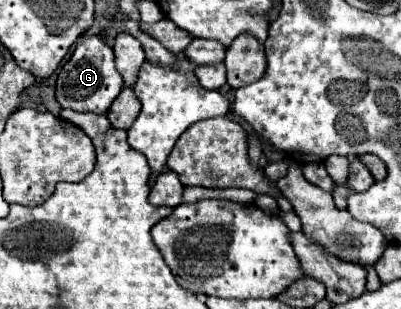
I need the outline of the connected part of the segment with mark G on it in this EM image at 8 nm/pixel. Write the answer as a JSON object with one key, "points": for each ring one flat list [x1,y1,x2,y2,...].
{"points":[[100,37,82,39,72,57,64,63,56,79,56,99,60,107,72,111,90,111,90,113,108,113,112,101,120,95,124,81,114,65,112,47,108,47]]}

